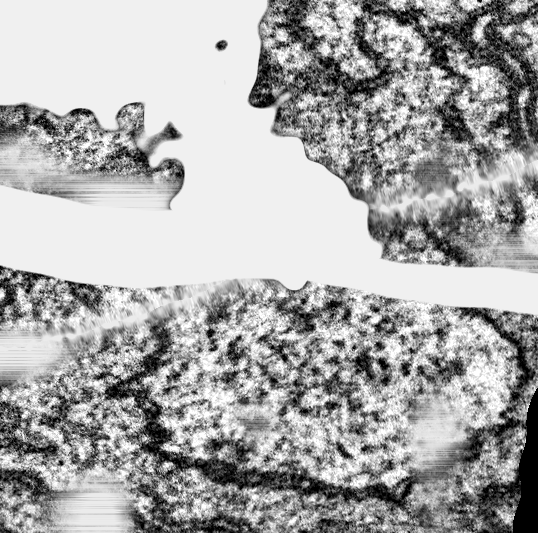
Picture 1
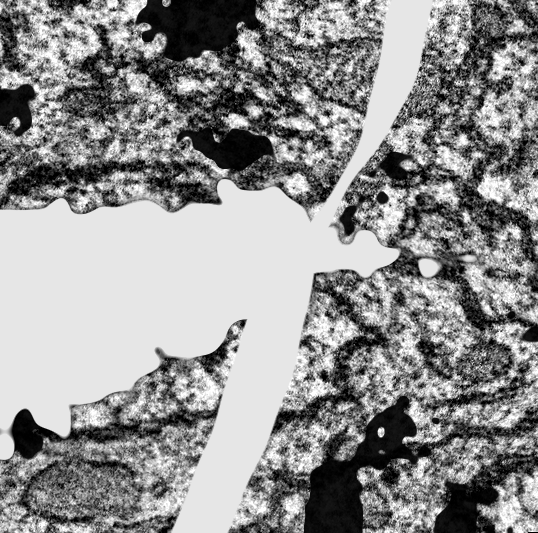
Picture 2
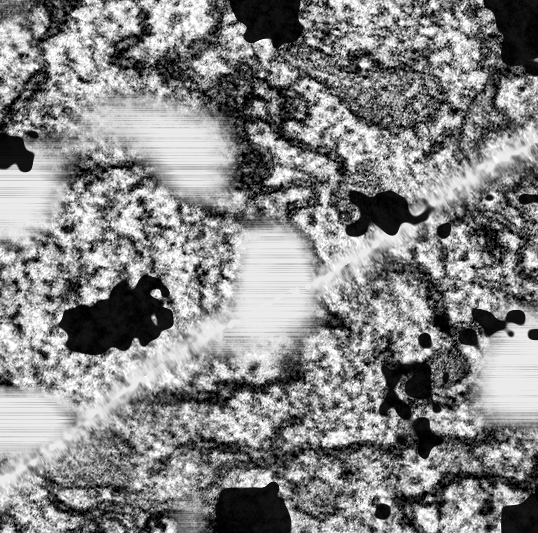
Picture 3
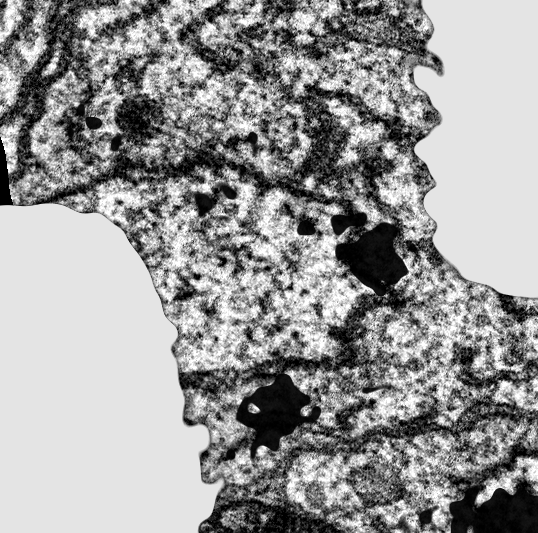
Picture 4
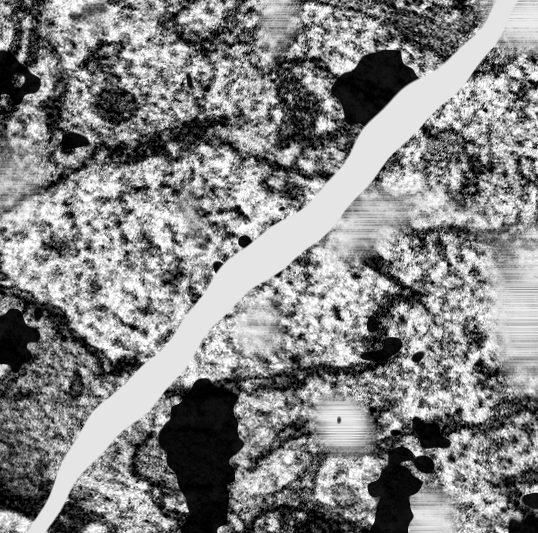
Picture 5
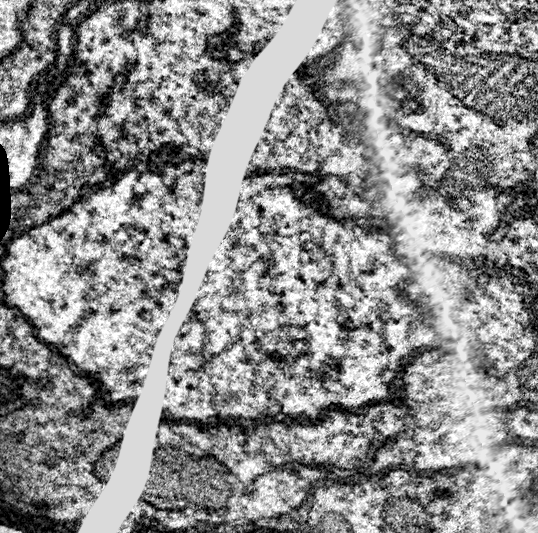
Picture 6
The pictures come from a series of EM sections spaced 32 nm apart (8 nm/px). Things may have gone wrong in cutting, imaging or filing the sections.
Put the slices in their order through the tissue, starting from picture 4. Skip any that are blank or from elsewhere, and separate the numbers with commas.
4, 5, 1, 3, 6, 2

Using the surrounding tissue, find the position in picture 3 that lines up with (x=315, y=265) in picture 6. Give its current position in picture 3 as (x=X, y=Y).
(x=196, y=257)

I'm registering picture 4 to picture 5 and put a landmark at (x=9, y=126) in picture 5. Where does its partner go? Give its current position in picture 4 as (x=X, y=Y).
(x=31, y=133)

